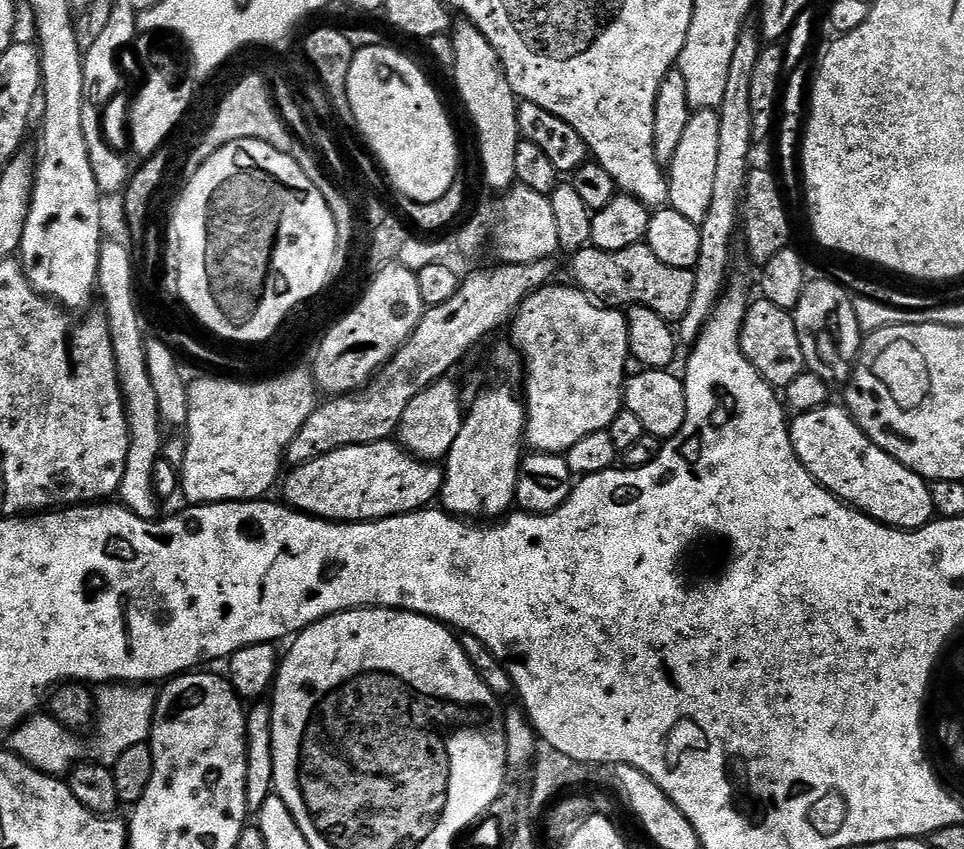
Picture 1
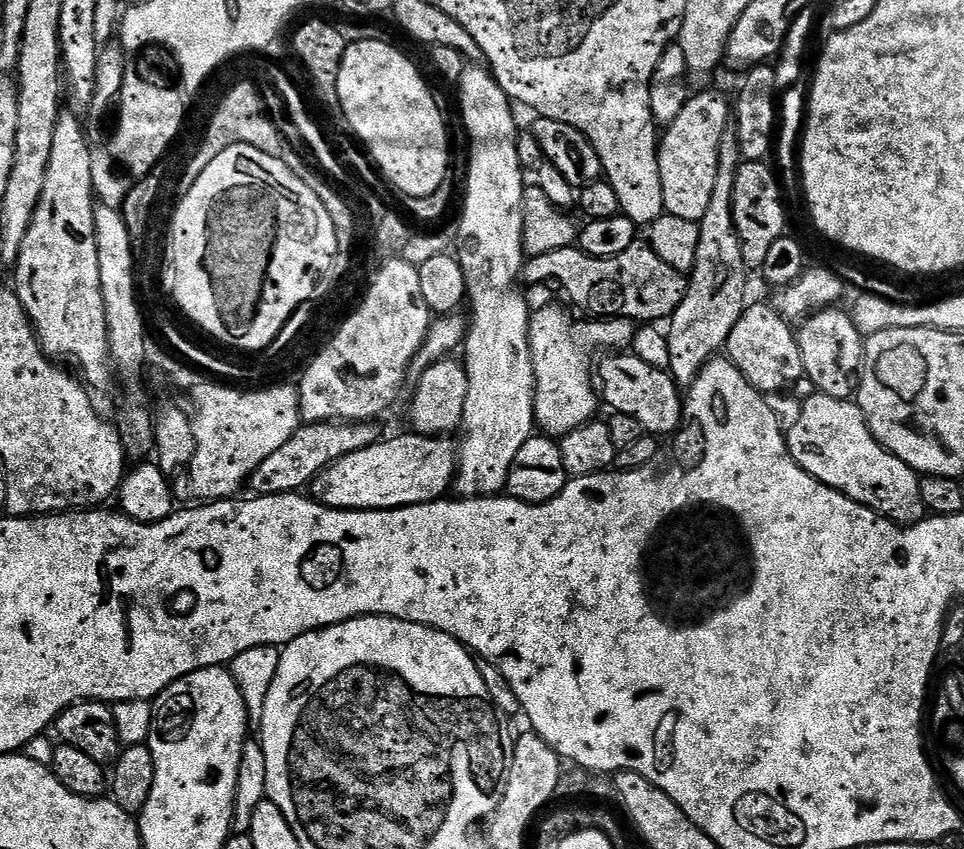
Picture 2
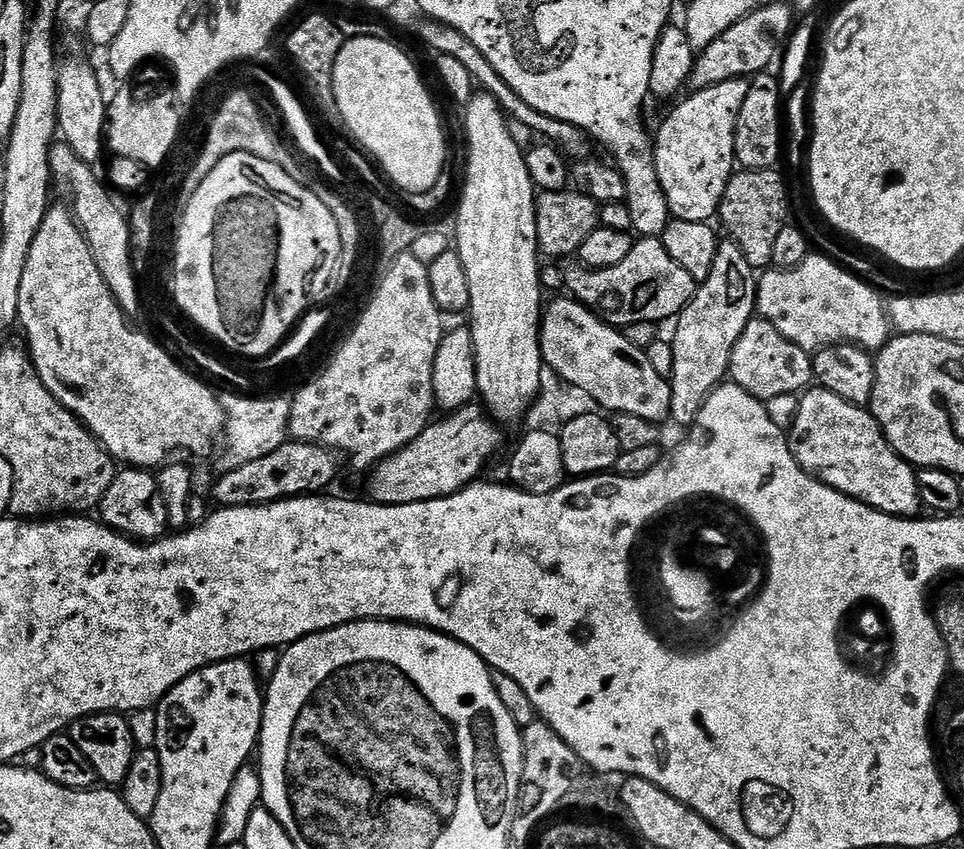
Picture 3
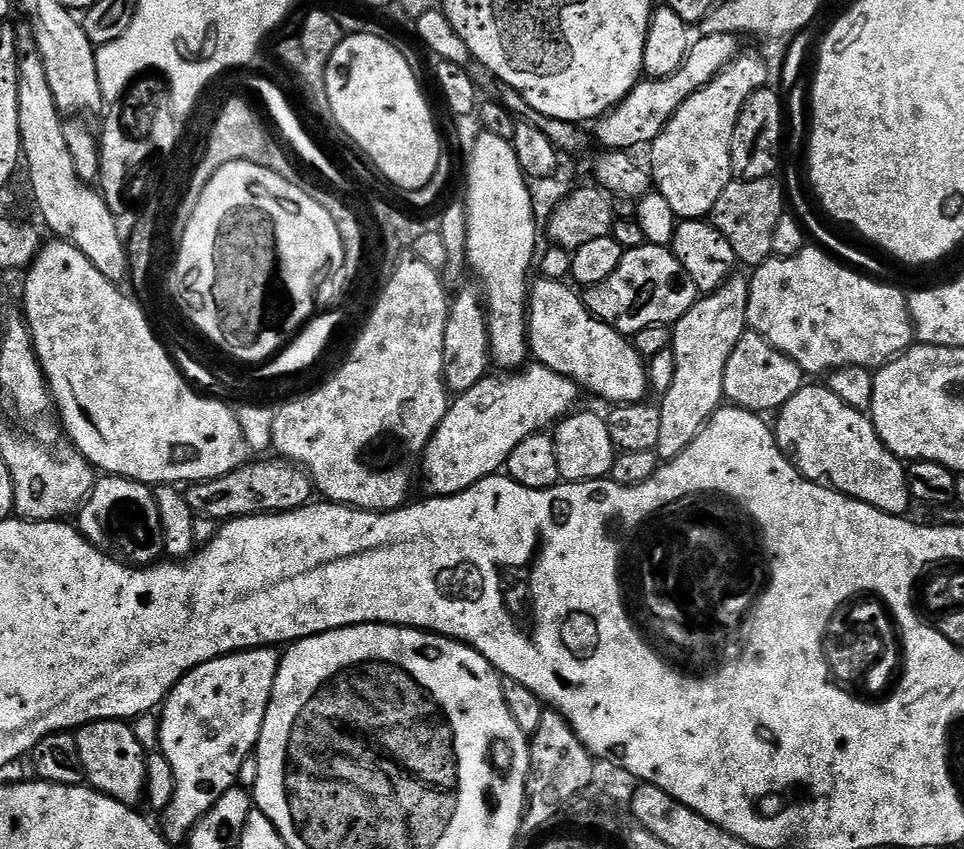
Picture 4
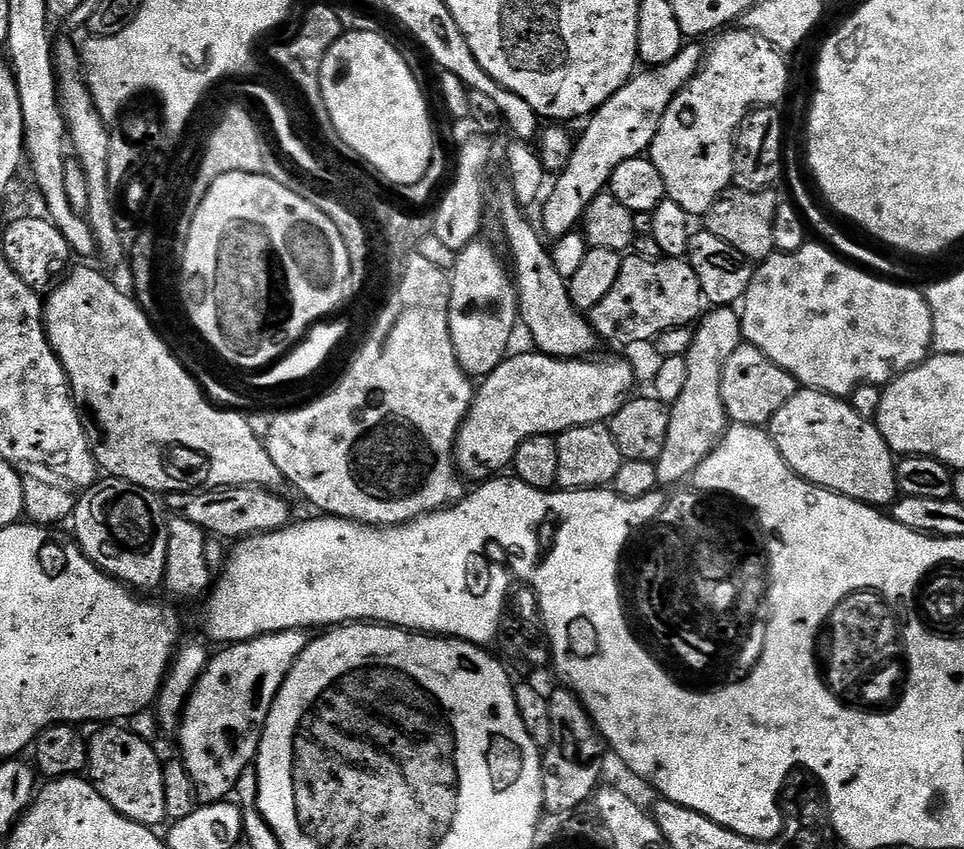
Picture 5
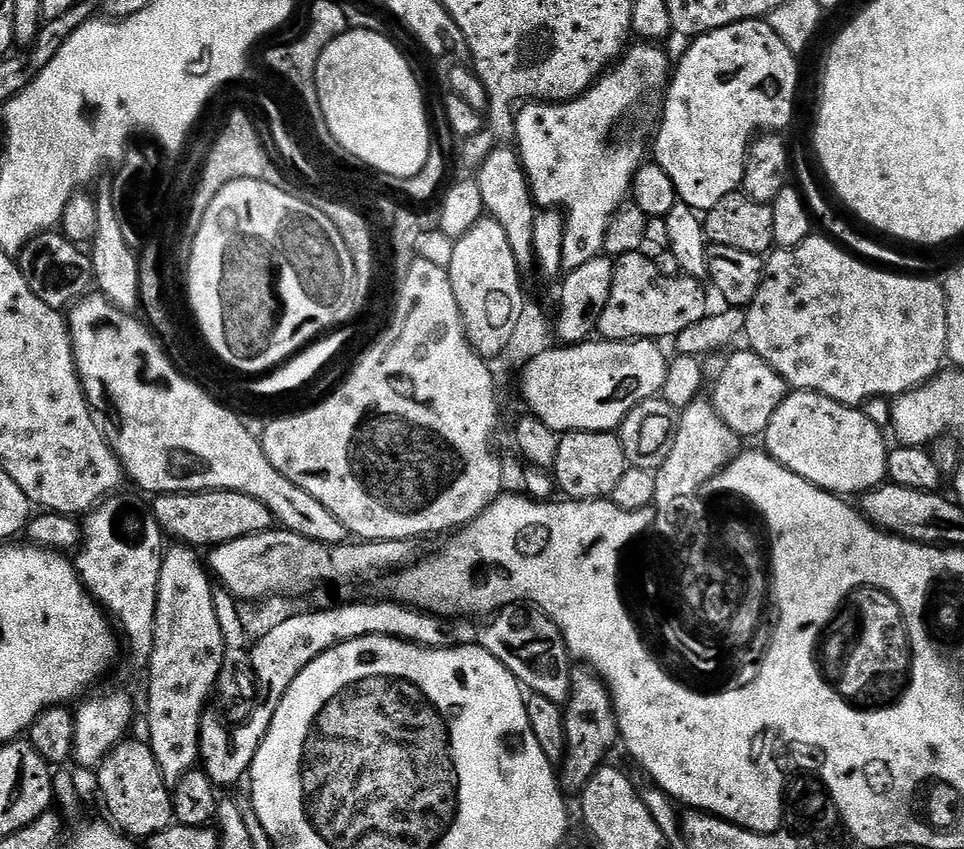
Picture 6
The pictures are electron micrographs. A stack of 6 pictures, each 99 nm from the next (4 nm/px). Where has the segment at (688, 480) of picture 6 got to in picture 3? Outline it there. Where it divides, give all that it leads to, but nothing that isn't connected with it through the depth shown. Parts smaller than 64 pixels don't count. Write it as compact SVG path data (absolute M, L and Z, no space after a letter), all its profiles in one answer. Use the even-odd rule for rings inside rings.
M720 242L716 245L714 266L710 266L710 274L705 280L699 281L692 301L680 311L675 321L676 333L670 336L670 343L674 350L674 370L670 377L672 389L670 390L671 423L691 426L698 418L698 410L706 402L709 394L719 384L725 383L730 366L730 354L734 350L734 342L738 342L742 330L746 330L746 322L754 318L756 312L756 281L757 269L746 262L746 254L738 250L738 246L731 242Z

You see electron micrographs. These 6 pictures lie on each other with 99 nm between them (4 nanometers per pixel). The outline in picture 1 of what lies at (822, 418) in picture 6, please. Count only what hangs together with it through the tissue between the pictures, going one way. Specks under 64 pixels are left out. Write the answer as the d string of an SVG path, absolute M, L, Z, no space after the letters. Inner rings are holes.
M835 402L823 404L809 412L801 412L791 421L788 433L794 446L794 454L806 466L806 470L828 492L833 492L840 500L853 508L864 512L883 524L892 528L921 528L929 524L934 518L932 511L932 489L929 481L917 472L912 472L902 462L898 462L886 450L882 450L872 439L860 429L860 425L852 419L852 413L847 407L840 408Z

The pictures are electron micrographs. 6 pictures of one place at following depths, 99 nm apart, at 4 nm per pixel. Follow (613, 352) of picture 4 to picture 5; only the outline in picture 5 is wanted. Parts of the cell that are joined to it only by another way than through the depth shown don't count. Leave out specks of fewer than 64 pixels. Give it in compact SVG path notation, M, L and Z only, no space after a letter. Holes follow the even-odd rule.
M504 196L500 200L500 222L504 226L504 232L508 235L508 248L512 251L512 260L516 263L514 268L514 283L520 302L519 319L528 327L528 332L532 335L535 351L544 353L545 356L557 356L559 360L579 360L593 355L592 352L598 345L598 337L592 330L592 325L586 319L585 313L579 312L574 306L574 302L568 293L568 281L554 270L554 258L542 235L541 229L536 228L528 221L529 214L518 203L517 197Z

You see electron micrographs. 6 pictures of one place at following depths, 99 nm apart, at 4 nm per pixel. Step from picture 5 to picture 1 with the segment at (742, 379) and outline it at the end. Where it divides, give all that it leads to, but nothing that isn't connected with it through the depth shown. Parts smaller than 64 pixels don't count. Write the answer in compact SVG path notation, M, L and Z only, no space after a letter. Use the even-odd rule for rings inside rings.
M756 298L749 303L740 331L740 345L750 366L754 366L764 381L777 390L787 390L790 382L806 371L793 313L782 310L782 306L774 306L769 300Z

